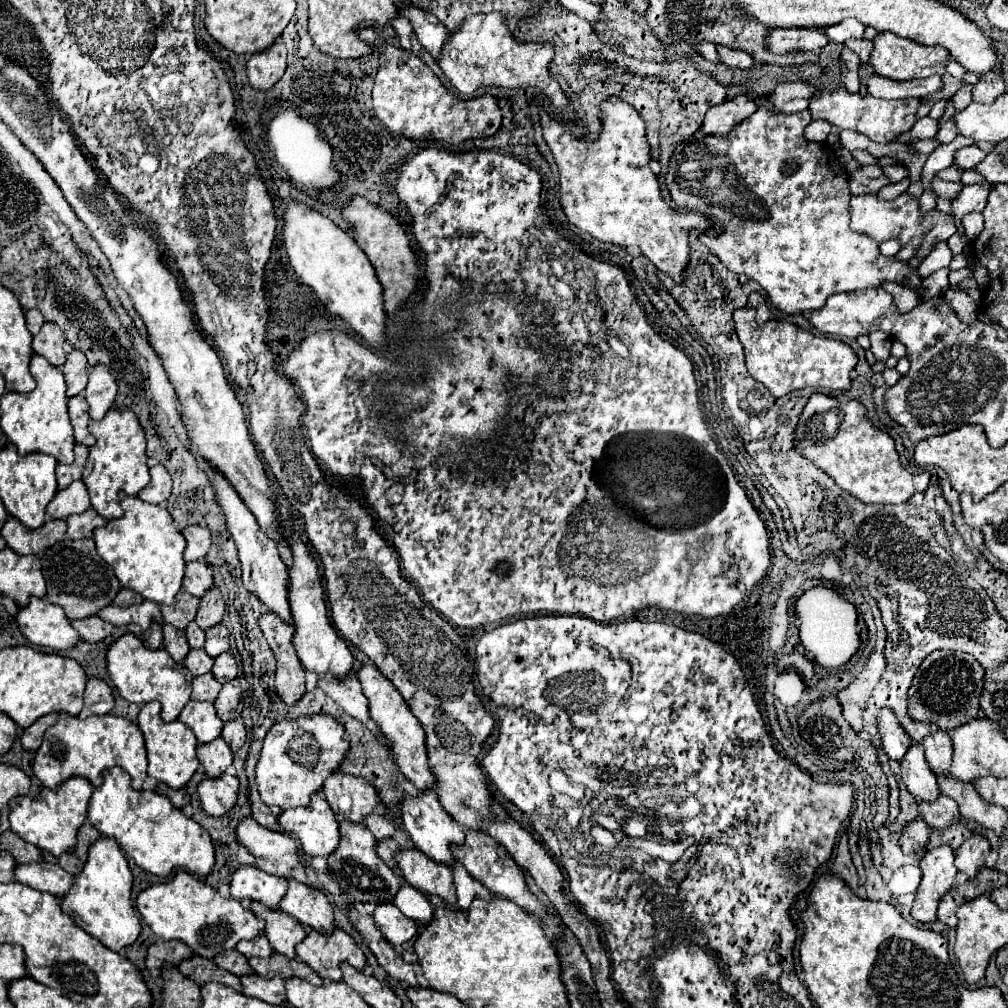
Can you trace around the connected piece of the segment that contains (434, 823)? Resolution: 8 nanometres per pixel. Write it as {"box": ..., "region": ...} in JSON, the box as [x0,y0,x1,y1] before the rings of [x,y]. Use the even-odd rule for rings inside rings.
{"box":[402,790,466,866],"region":[[[436,790],[422,792],[420,798],[406,796],[406,800],[402,804],[402,822],[404,822],[404,828],[408,830],[412,842],[416,844],[416,848],[422,854],[426,854],[430,860],[434,860],[438,864],[444,864],[444,866],[452,866],[456,862],[452,852],[450,852],[450,844],[456,844],[456,846],[464,844],[466,830],[460,828],[458,822],[442,808]]]}

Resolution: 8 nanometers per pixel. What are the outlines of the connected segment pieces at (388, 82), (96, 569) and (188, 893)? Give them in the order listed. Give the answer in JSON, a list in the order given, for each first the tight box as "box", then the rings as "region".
[{"box":[372,46,502,144],"region":[[[384,46],[380,52],[380,66],[372,88],[372,106],[376,116],[396,134],[444,140],[448,144],[494,136],[502,122],[502,112],[494,98],[476,96],[466,102],[456,100],[420,58],[394,46]]]},{"box":[42,538,122,620],"region":[[[64,538],[60,544],[48,548],[48,552],[42,556],[42,568],[48,586],[46,600],[62,606],[68,612],[70,620],[96,616],[104,606],[112,604],[114,596],[122,588],[112,568],[96,554],[96,546],[92,538],[88,540]]]},{"box":[136,872,264,958],"region":[[[178,872],[170,882],[142,890],[136,906],[158,938],[182,940],[204,958],[214,958],[216,954],[234,948],[240,940],[254,940],[264,932],[264,920],[258,920],[250,910],[242,908],[240,902],[222,898],[212,886],[198,882],[188,872]]]}]

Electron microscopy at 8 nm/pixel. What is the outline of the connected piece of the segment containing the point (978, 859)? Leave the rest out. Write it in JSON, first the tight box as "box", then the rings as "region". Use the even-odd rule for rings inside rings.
{"box":[956,834,990,878],"region":[[[972,834],[968,840],[962,842],[960,848],[956,848],[956,868],[962,870],[968,878],[976,876],[978,868],[986,864],[986,858],[990,854],[990,844],[982,834]]]}

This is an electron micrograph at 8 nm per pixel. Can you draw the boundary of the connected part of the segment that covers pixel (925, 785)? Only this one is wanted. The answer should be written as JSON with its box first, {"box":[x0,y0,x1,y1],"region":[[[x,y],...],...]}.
{"box":[900,742,940,802],"region":[[[912,742],[900,760],[900,778],[916,800],[932,802],[940,794],[936,774],[930,770],[924,758],[924,746],[920,742]]]}

